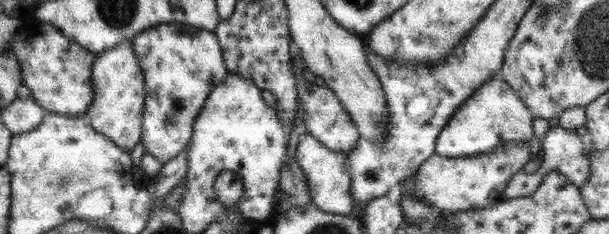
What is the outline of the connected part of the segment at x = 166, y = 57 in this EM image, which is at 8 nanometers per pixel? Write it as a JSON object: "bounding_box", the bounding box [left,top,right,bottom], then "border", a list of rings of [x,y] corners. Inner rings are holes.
{"bounding_box":[131,23,226,164],"border":[[[160,23],[141,31],[131,40],[133,52],[145,76],[141,144],[145,153],[161,164],[179,156],[193,138],[193,126],[211,90],[223,82],[226,69],[214,32],[183,25]]]}

